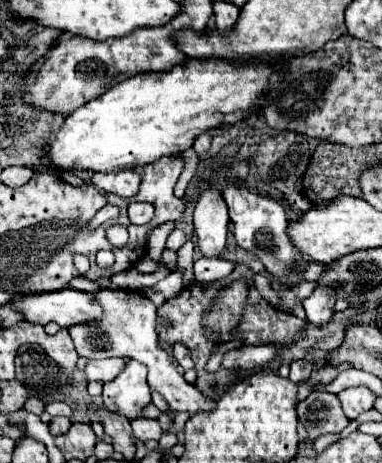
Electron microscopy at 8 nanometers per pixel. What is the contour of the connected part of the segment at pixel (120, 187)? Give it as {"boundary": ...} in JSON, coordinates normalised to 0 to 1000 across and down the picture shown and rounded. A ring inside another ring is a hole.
{"boundary":[[[332,365],[317,374],[249,374],[238,391],[254,408],[264,408],[275,417],[301,417],[317,425],[348,425],[364,413],[369,378]]]}

